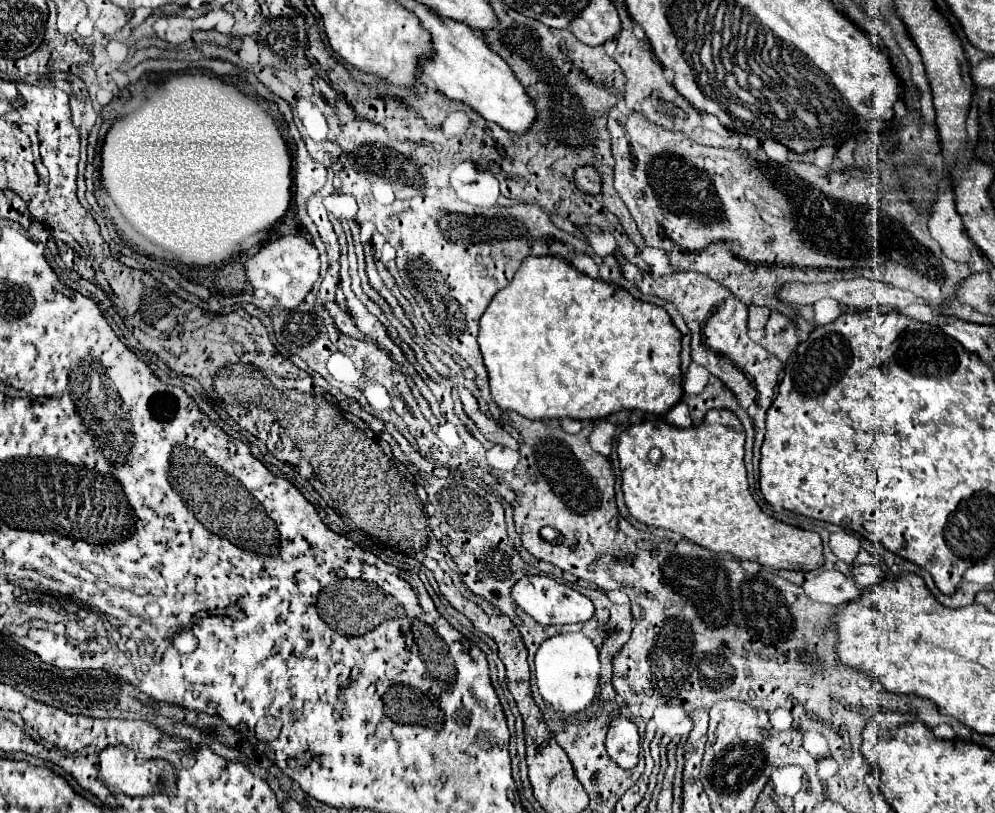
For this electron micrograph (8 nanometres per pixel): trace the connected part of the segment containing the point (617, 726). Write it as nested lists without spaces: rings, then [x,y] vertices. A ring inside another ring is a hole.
[[[614,718],[606,734],[606,752],[610,760],[622,770],[632,770],[638,764],[640,736],[638,728],[628,718]]]

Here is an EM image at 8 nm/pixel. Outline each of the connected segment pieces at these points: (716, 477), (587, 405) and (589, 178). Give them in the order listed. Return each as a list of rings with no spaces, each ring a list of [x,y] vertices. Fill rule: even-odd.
[[[710,410],[704,418],[704,422],[700,426],[692,426],[688,430],[684,428],[676,428],[672,424],[666,424],[664,420],[644,420],[640,424],[634,424],[634,426],[628,426],[620,438],[618,438],[618,460],[620,460],[620,470],[622,470],[622,492],[624,492],[624,500],[626,500],[626,506],[632,514],[632,518],[636,518],[638,522],[646,524],[646,526],[656,526],[656,528],[664,528],[664,530],[672,530],[672,532],[678,532],[682,534],[686,540],[702,546],[702,548],[708,548],[712,552],[722,552],[722,554],[730,554],[734,556],[736,560],[754,560],[762,566],[768,566],[768,568],[776,568],[776,570],[818,570],[822,564],[824,564],[824,558],[822,558],[822,540],[816,532],[808,532],[808,530],[802,530],[802,528],[796,528],[796,526],[790,526],[790,524],[784,524],[784,522],[778,522],[776,518],[770,518],[766,516],[760,506],[754,502],[752,494],[750,494],[750,488],[748,488],[748,480],[746,480],[746,468],[744,468],[744,428],[740,424],[740,420],[728,412],[728,410]]]
[[[528,256],[528,258],[524,258],[522,266],[518,268],[514,280],[492,298],[490,306],[482,314],[478,344],[480,344],[480,352],[484,356],[484,366],[486,366],[488,378],[490,378],[490,392],[492,392],[492,400],[496,402],[496,406],[500,410],[514,410],[520,416],[530,418],[530,420],[548,422],[548,420],[562,420],[562,418],[600,420],[614,412],[620,412],[620,410],[642,410],[642,412],[664,416],[684,396],[682,372],[680,372],[680,338],[682,338],[682,334],[672,324],[672,320],[664,308],[648,304],[648,302],[640,302],[640,300],[632,298],[626,290],[620,290],[618,286],[612,288],[610,284],[606,284],[602,280],[592,280],[590,276],[578,272],[572,264],[568,264],[562,258]]]
[[[584,166],[584,168],[578,168],[576,174],[576,188],[584,194],[590,194],[590,196],[598,196],[600,194],[600,174],[590,168],[590,166]]]

